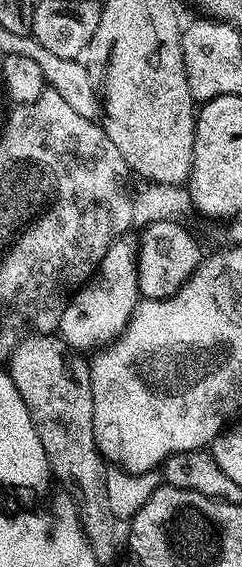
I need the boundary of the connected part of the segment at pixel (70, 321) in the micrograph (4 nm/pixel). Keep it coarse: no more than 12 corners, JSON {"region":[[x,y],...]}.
{"region":[[122,239],[59,322],[70,350],[122,332],[138,300],[135,245]]}

